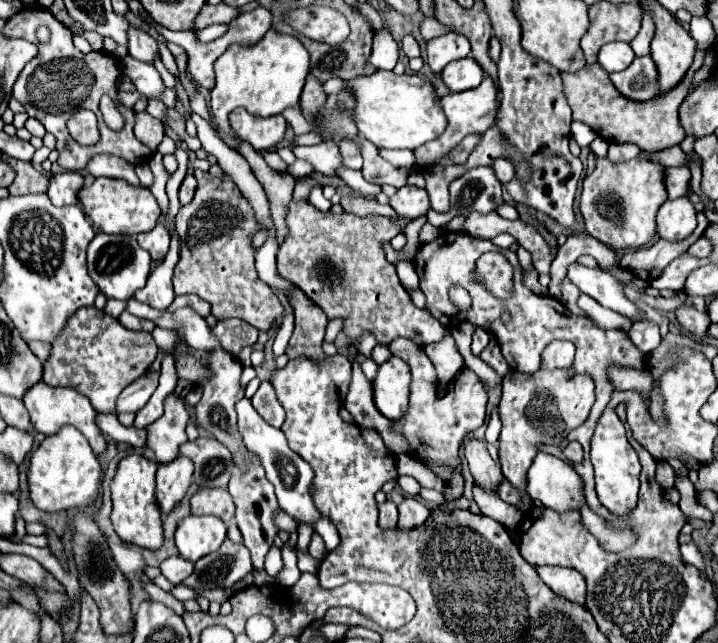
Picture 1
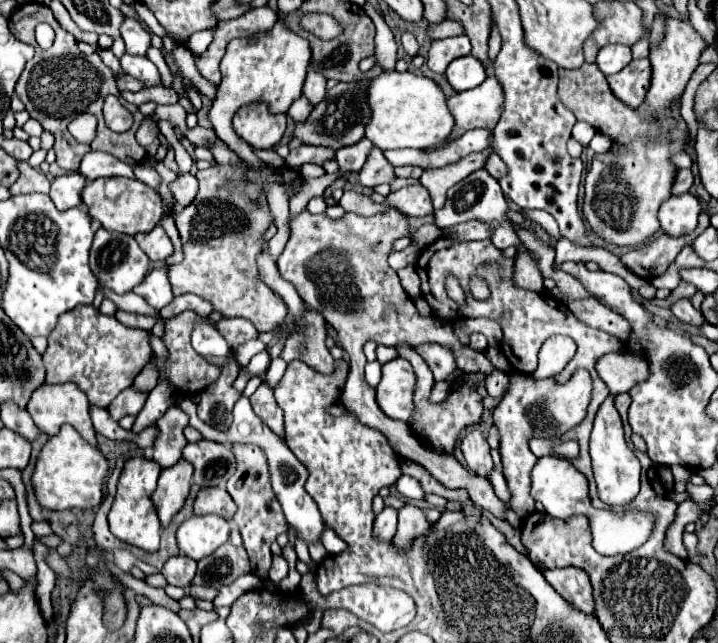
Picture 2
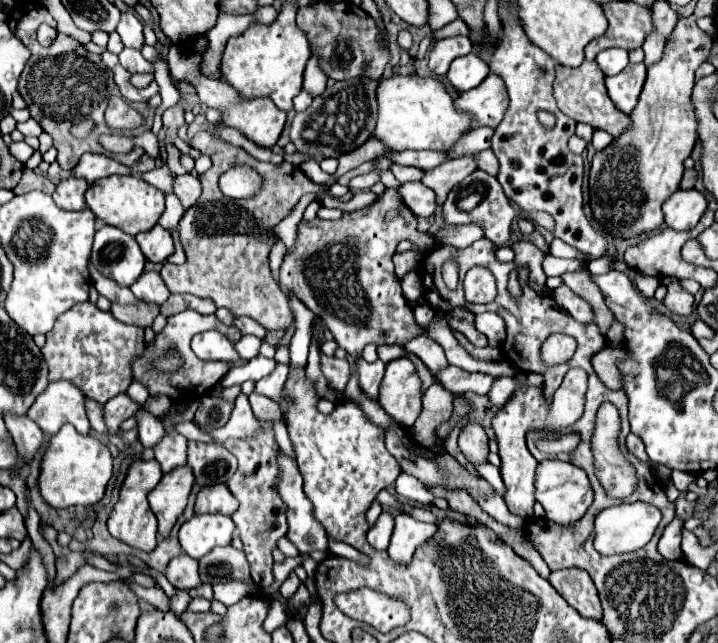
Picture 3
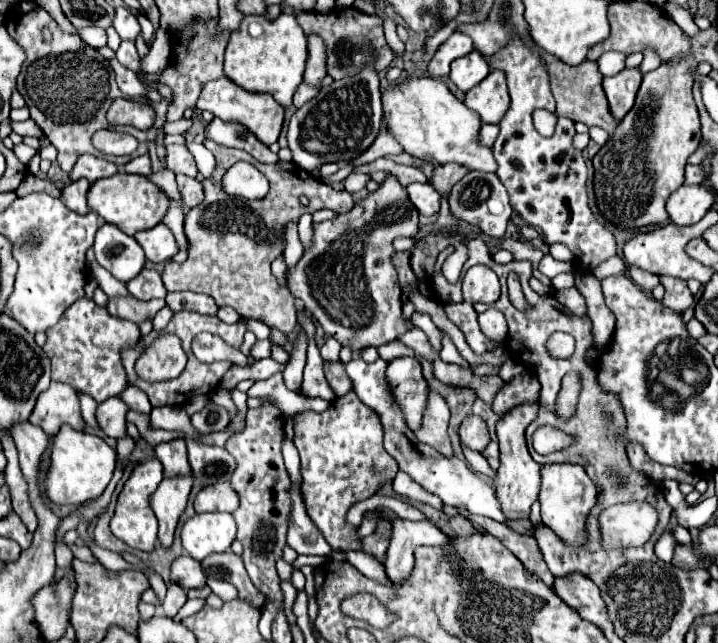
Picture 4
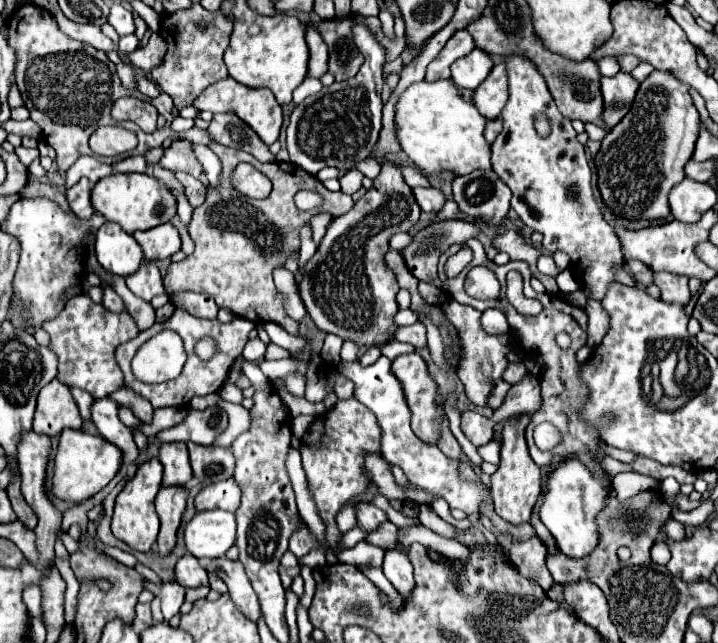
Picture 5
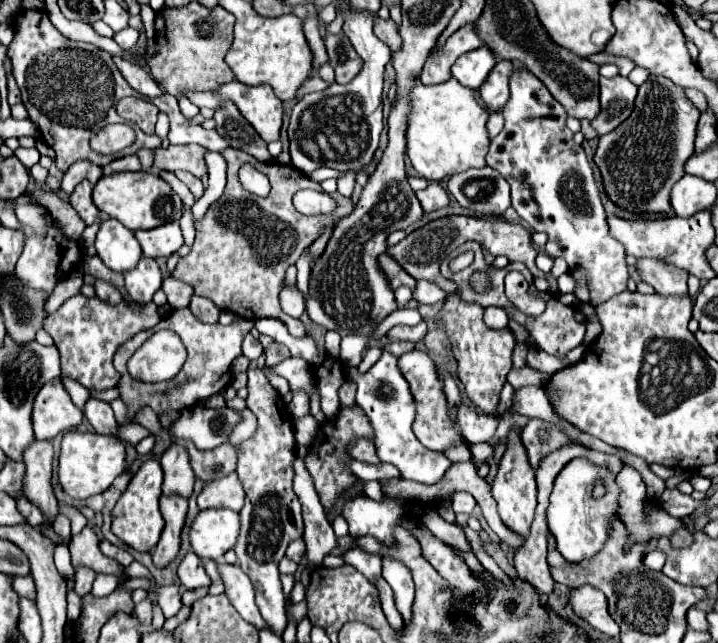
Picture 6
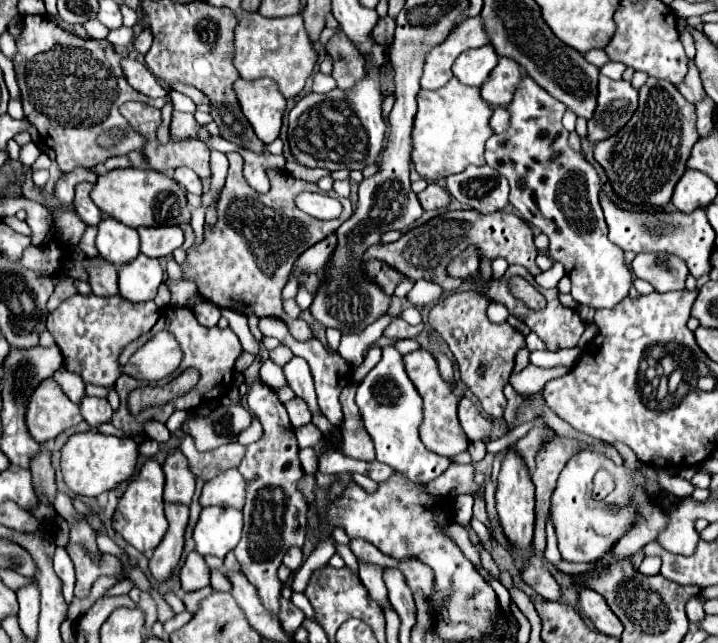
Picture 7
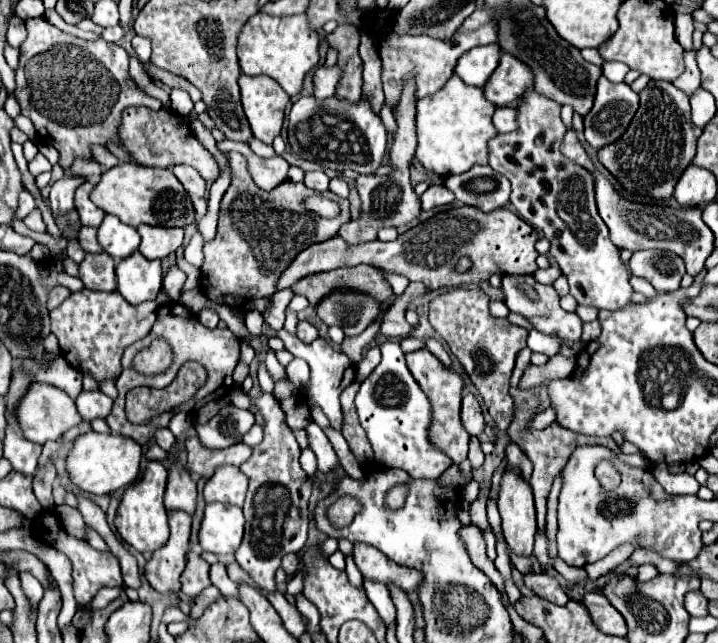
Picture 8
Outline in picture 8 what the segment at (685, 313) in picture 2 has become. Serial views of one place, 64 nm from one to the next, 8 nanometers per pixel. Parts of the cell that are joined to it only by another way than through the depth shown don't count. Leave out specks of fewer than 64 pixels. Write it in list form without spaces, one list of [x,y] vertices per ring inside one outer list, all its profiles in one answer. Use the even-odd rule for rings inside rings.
[[[638,250],[628,262],[634,276],[646,278],[658,292],[674,292],[686,274],[684,262],[674,252]]]

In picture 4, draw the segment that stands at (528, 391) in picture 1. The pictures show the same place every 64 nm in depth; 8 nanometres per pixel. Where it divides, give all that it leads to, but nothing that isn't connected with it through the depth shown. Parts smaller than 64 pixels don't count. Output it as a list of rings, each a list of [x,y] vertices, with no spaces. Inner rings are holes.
[[[566,374],[562,380],[562,390],[558,394],[558,414],[570,418],[576,408],[576,398],[580,392],[580,380],[576,374]],[[524,404],[504,414],[496,426],[496,434],[500,440],[500,468],[494,476],[494,488],[500,508],[508,516],[508,520],[528,518],[530,506],[532,502],[536,502],[540,492],[540,466],[532,460],[530,452],[524,450],[524,430],[536,418],[536,414],[538,414],[538,404]]]

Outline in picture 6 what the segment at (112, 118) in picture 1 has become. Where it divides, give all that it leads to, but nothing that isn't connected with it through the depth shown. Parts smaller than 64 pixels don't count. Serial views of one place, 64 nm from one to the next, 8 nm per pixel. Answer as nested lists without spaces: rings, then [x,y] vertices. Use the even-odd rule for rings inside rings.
[[[124,98],[118,102],[116,110],[122,118],[136,124],[142,132],[146,132],[146,134],[154,132],[154,124],[156,124],[156,106],[154,104],[140,100],[140,98]]]

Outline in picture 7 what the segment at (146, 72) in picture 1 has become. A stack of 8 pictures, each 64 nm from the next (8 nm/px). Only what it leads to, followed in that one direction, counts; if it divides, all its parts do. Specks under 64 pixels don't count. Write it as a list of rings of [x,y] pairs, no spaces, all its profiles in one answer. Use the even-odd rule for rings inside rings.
[[[124,26],[118,30],[110,30],[110,34],[106,36],[106,40],[112,42],[114,46],[126,46],[128,42],[132,42],[132,38],[134,38],[132,28],[124,28]]]

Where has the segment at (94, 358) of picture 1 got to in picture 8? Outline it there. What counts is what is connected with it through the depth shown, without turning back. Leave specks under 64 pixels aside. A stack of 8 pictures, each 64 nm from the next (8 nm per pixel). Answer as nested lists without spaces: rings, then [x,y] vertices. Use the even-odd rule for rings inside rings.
[[[84,288],[80,292],[72,292],[58,308],[50,312],[52,334],[56,334],[62,356],[72,368],[78,372],[90,372],[96,380],[116,378],[120,374],[120,358],[124,348],[150,332],[156,320],[156,308],[156,302],[132,306],[116,290],[96,292]]]

